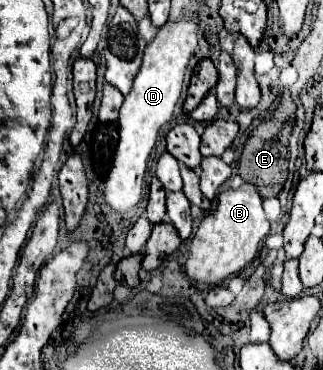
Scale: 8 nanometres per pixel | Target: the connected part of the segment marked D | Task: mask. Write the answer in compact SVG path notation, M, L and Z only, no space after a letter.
M193 17L193 19L179 19L165 23L159 29L155 41L145 49L143 65L135 77L133 89L125 97L119 109L119 121L117 121L119 141L103 189L105 203L117 213L133 209L141 199L147 159L155 147L161 125L165 125L173 115L175 103L181 95L183 75L195 47L197 47L197 19Z

